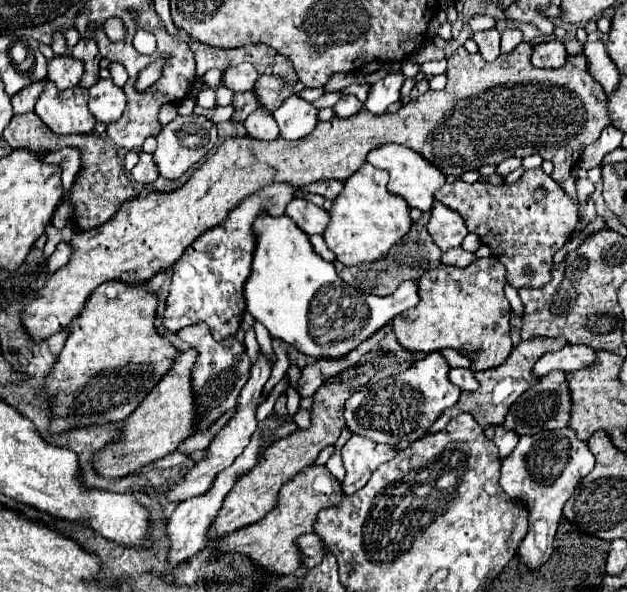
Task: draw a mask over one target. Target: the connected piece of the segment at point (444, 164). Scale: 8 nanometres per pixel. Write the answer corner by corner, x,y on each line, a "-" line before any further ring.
523,41
523,43
519,43
509,55
499,55
493,63
487,63
479,53
471,55
471,53
465,51
465,47
459,47
459,49
447,59
447,71
445,71
445,75
447,75
447,85
445,85
445,89
443,89
443,91
427,91
427,93
419,95
417,99
409,101
407,105
403,105
397,113
373,115
373,113
369,113
367,109
361,109
357,115
347,117
347,119
333,117
331,121
317,123
317,129
315,129
309,137
305,137
305,139
301,139
301,141
295,141
295,143
293,143
293,141
285,141
285,139
281,139
281,137
279,137
279,139
273,139
273,141
253,141
251,137
231,137
231,139
225,139
225,141
215,149
215,153
213,153
211,157
207,157
207,161
205,161
199,169
195,169
195,173
191,175
191,179
189,179
181,189
171,191
171,193
157,193
157,191
151,191
149,187
145,187
145,191
143,191
141,195
137,195
133,201
125,201
125,203
119,207
119,211
117,211
107,223
99,225
99,227
93,229
93,231
81,231
81,233
75,233
73,239
69,241
69,245
73,247
73,255
71,255
71,259
67,261
67,265
63,265
59,271
55,271
55,273
47,279
47,283
37,291
35,299
23,307
23,311
21,311
21,325
23,325
25,333
31,337
31,341
39,341
39,343
41,343
41,341
49,339
51,335
55,335
57,331
71,329
71,325
73,325
77,313
81,311
81,305
85,305
89,293
91,293
95,287
99,287
101,283
111,281
111,279
119,279
119,281
123,281
123,283
127,283
127,285
141,285
141,283
147,283
153,275
171,269
171,265
173,265
173,263
177,261
177,257
181,257
181,253
195,241
195,237
199,237
201,233
205,233
205,229
211,229
213,225
219,225
219,223
227,217
229,209
233,209
233,205
237,205
243,197
249,197
249,193
255,193
257,189
261,189
261,187
265,187
265,185
271,185
271,183
289,183
289,185
293,185
293,187
303,187
303,185
309,185
309,183
315,183
315,181
321,181
321,179
339,179
339,181
345,181
345,177
349,177
349,173
355,173
355,171
361,167
361,163
365,163
365,157
367,157
367,153
369,153
371,149
375,149
375,147
379,147
379,145
385,145
385,143
399,143
399,145
405,145
405,147
417,151
419,155
423,155
423,157
425,157
431,165
435,165
441,173
445,173
445,175
453,175
453,177
461,177
463,173
467,173
467,171
475,171
475,169
479,169
479,167
483,167
483,165
499,165
503,159
507,159
507,157
511,157
511,155
517,155
517,157
523,159
523,157
527,157
527,155
539,153
543,159
549,159
549,161
555,165
555,169
553,169
553,179
555,179
557,183
561,183
563,179
567,179
567,177
571,175
571,169
573,169
573,165
579,163
581,153
585,151
585,147
587,147
589,143
593,143
595,139
599,139
599,133
603,131
603,127
609,125
609,117
607,117
607,111
605,111
607,95
605,95
603,87
591,77
583,53
567,55
567,61
565,61
565,65
563,65
561,69
535,69
535,67
531,65
531,61
529,61
529,53
531,53
531,51
533,51
533,47
531,47
529,43

